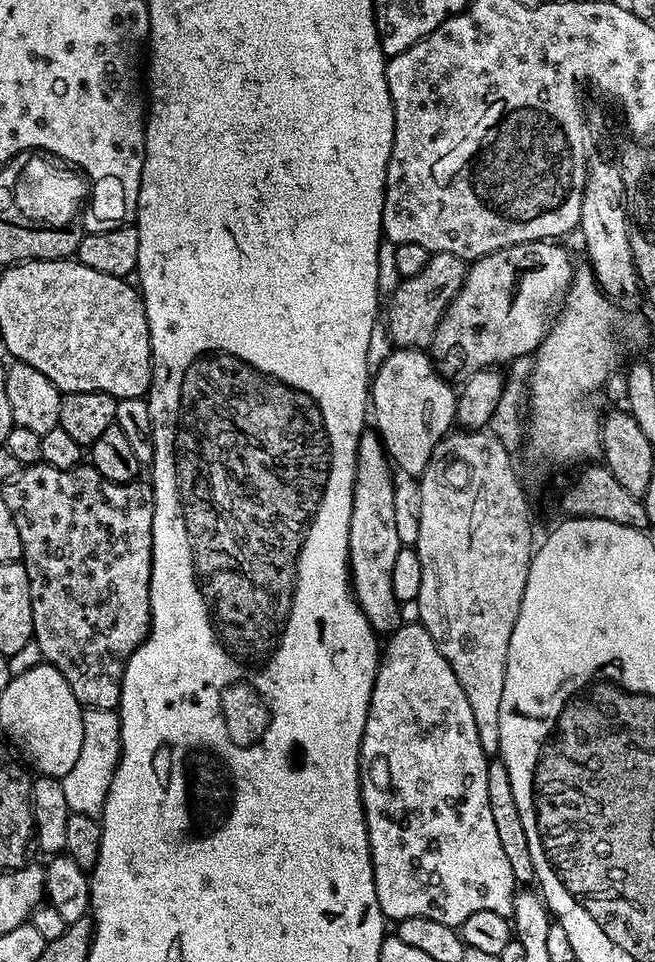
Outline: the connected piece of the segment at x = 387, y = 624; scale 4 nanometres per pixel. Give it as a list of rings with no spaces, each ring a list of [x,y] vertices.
[[[375,431],[360,435],[356,455],[354,498],[350,510],[348,539],[348,571],[352,594],[373,628],[380,634],[391,634],[402,624],[401,605],[394,594],[390,574],[394,574],[394,558],[402,547],[400,528],[396,525],[396,484],[392,481],[393,465],[384,451],[384,444]]]

